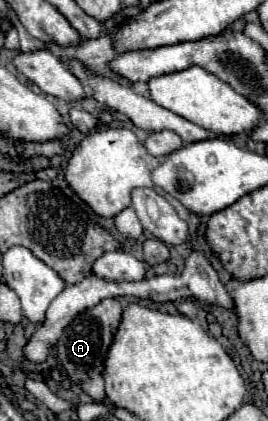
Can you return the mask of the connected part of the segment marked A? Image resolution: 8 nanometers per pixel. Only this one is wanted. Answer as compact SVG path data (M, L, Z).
M107 298L101 300L95 308L85 310L83 314L79 314L61 334L59 342L57 342L57 358L61 362L61 366L65 368L67 376L81 386L81 390L85 394L89 394L93 400L103 400L105 398L105 376L103 376L103 368L105 368L105 358L107 352L113 344L115 332L121 324L121 314L123 308L117 300Z

